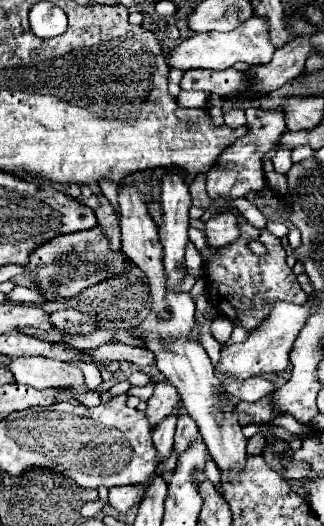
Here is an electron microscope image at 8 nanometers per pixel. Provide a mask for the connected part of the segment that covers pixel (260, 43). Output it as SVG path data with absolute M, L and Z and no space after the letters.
M251 16L243 24L239 24L231 32L205 32L205 34L193 34L191 38L183 40L179 46L175 46L167 56L165 62L169 68L177 70L193 70L193 68L209 68L209 70L225 70L231 68L235 62L247 62L247 64L267 64L275 52L275 46L269 40L269 28L267 22L259 16Z

